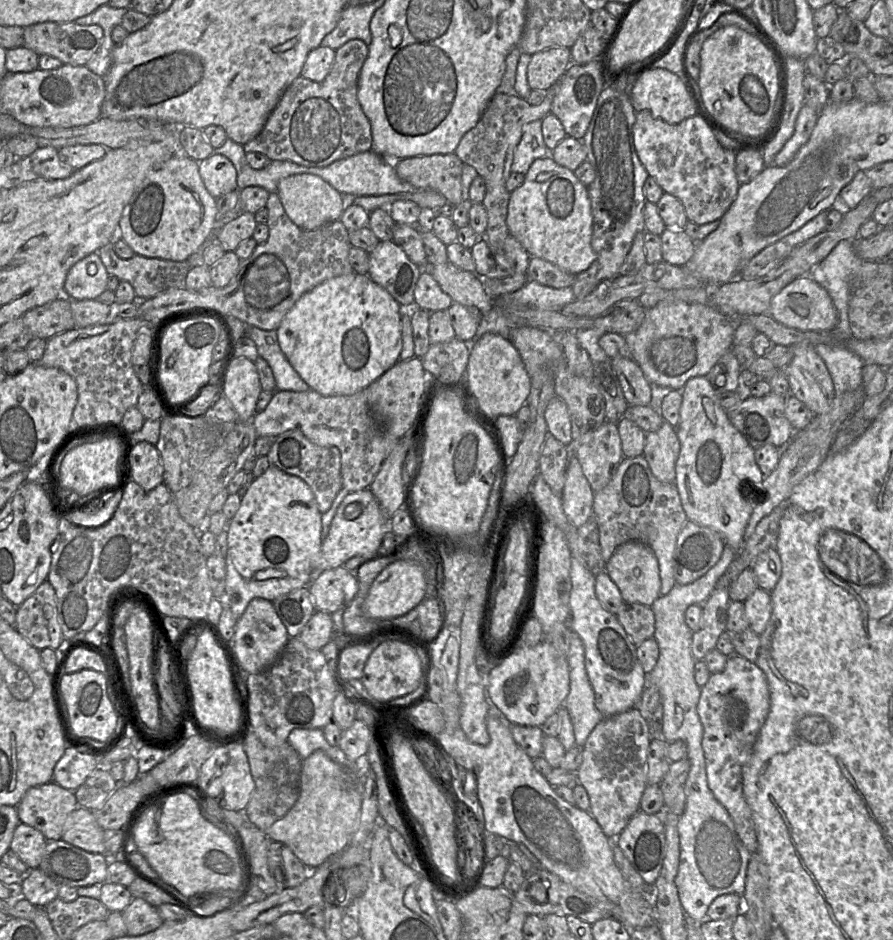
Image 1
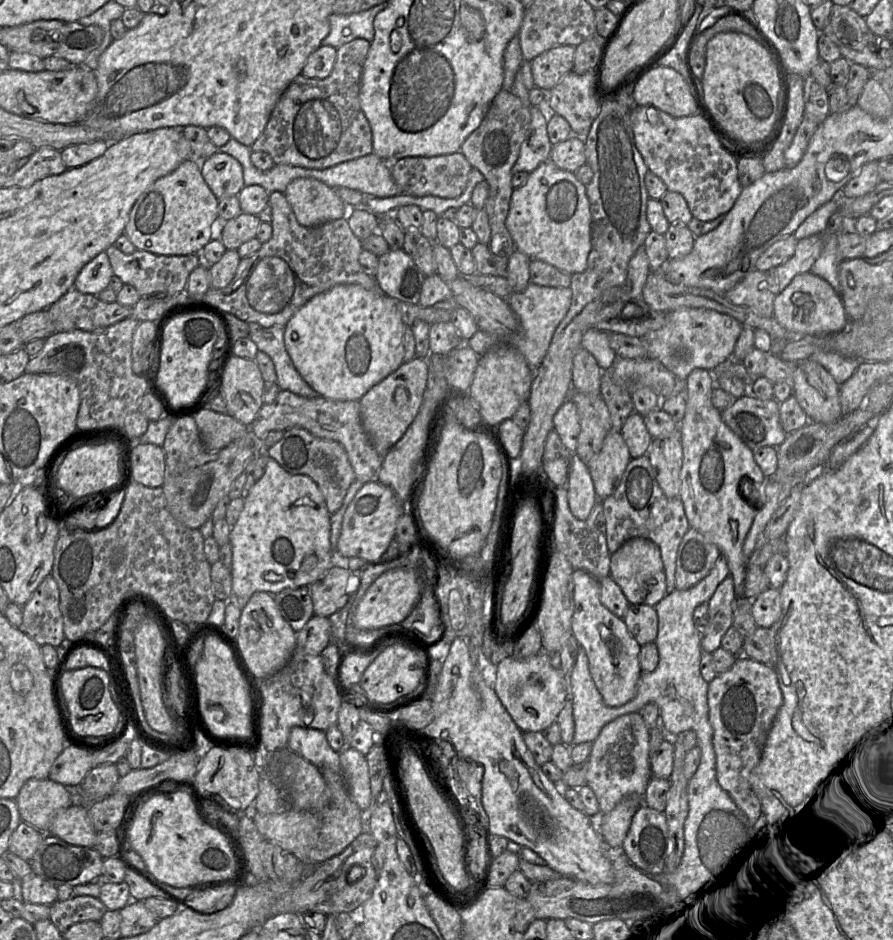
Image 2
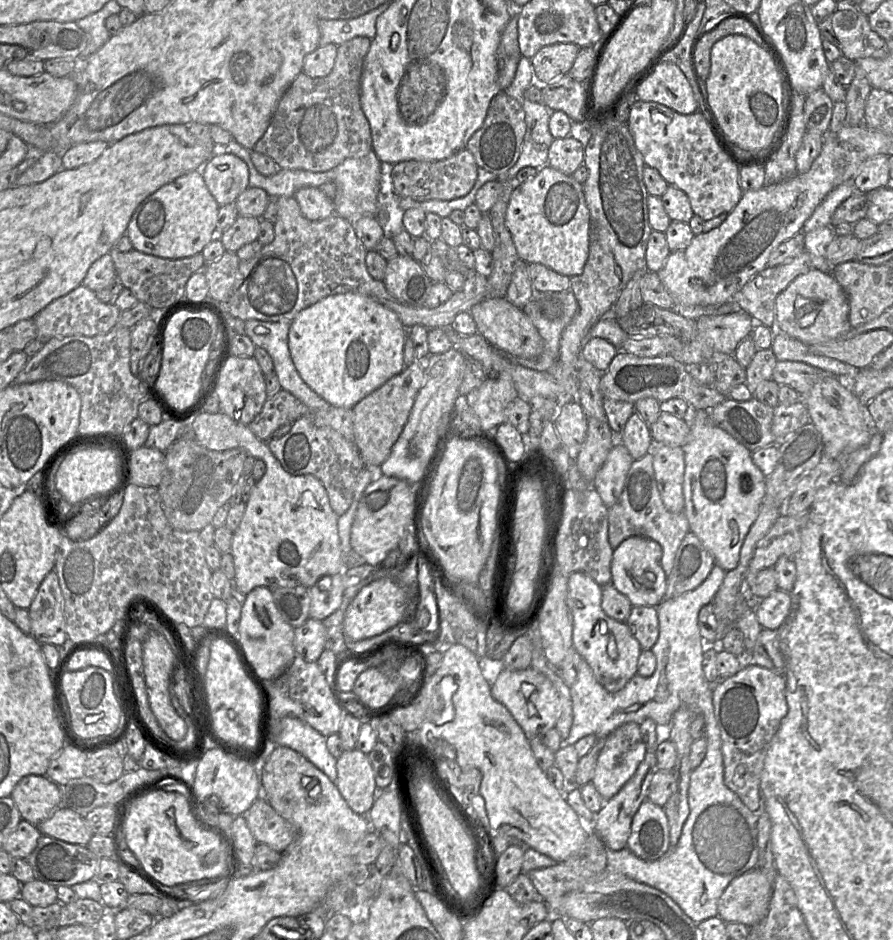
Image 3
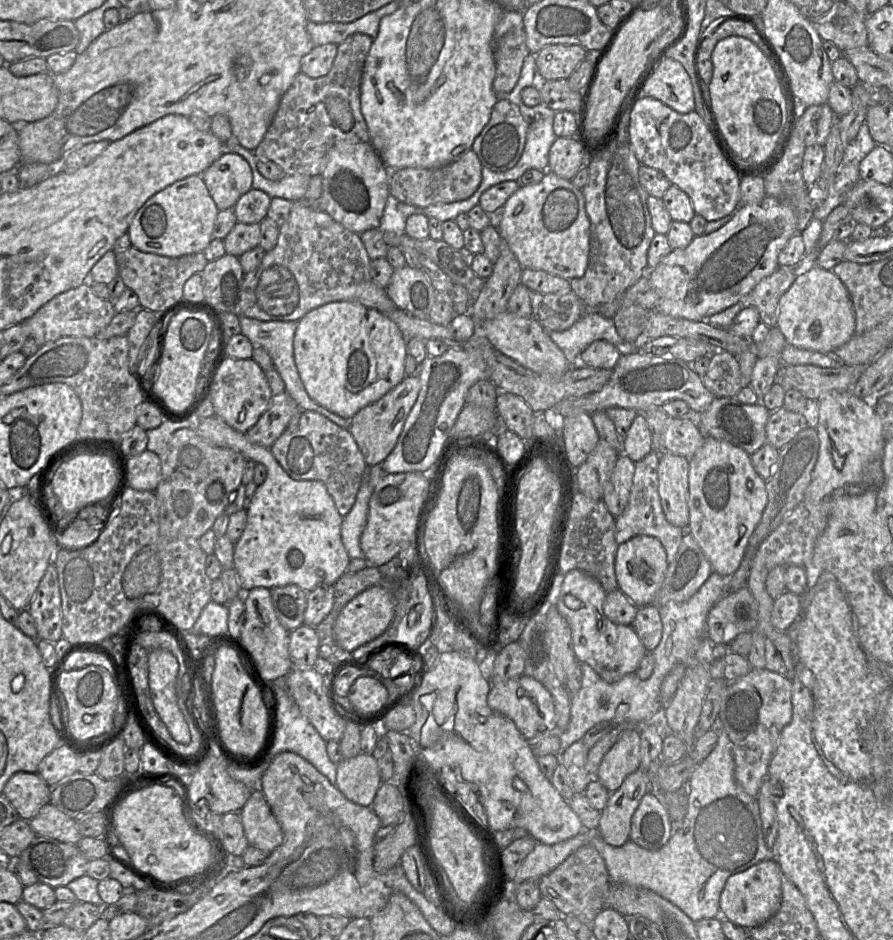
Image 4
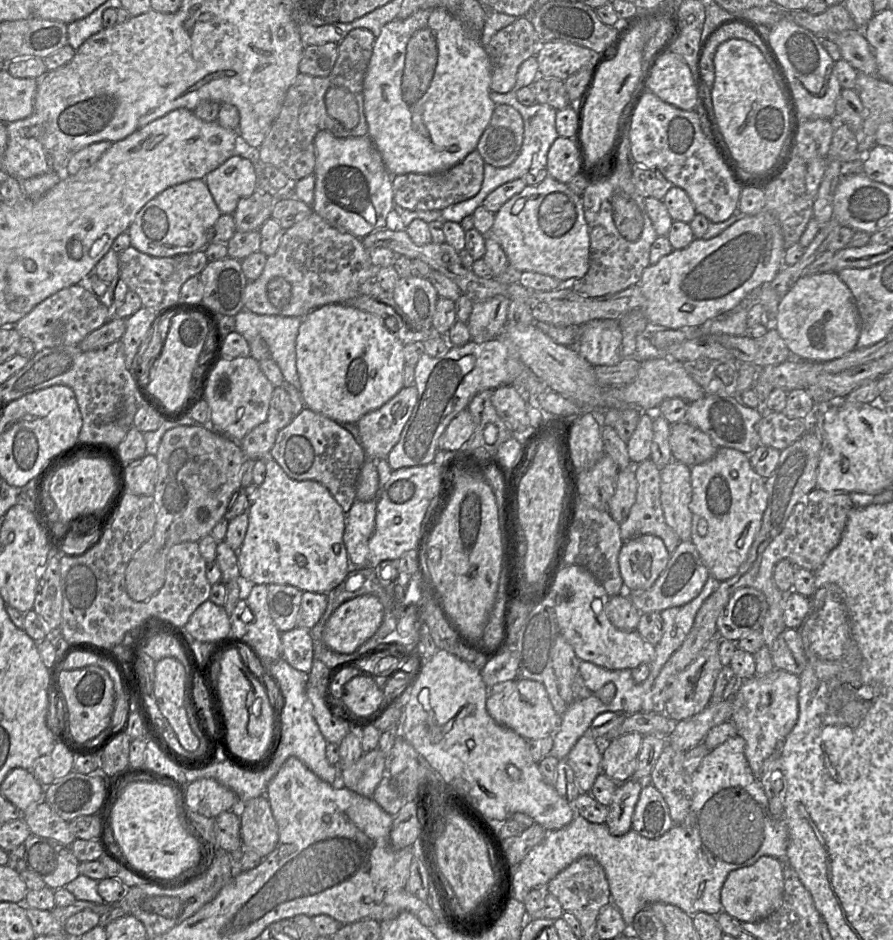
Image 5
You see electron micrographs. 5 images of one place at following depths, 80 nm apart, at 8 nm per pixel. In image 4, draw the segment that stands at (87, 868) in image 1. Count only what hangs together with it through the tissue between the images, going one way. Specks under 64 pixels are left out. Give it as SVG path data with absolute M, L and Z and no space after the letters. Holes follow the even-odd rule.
M35 836L17 857L38 879L51 888L64 887L86 875L88 859L76 844Z

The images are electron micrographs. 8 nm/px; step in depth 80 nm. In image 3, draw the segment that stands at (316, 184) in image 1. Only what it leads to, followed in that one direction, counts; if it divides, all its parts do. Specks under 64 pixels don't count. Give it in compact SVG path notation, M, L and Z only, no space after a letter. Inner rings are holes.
M305 187L297 190L293 198L299 204L301 213L311 221L318 221L335 214L333 200L318 187Z

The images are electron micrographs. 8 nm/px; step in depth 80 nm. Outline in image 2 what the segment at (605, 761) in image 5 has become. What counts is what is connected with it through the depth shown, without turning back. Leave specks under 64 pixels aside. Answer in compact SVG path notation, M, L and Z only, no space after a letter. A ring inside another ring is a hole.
M634 712L634 713L628 713L628 714L624 714L624 715L621 715L619 717L617 717L616 719L612 720L611 722L607 723L600 731L598 737L592 742L592 749L591 749L591 752L590 752L590 755L588 757L588 770L587 770L587 773L586 773L586 785L588 785L594 792L596 798L597 798L597 801L599 803L599 807L600 807L600 811L602 814L605 814L605 813L608 813L610 812L611 810L613 810L615 808L615 806L620 802L622 801L624 798L626 797L629 797L629 796L643 796L643 802L644 802L644 793L646 791L646 788L648 786L648 783L650 781L650 779L653 777L652 776L652 773L651 773L651 768L650 768L650 761L649 761L649 742L650 742L650 731L649 729L646 727L645 725L645 722L641 716L641 714L639 712Z

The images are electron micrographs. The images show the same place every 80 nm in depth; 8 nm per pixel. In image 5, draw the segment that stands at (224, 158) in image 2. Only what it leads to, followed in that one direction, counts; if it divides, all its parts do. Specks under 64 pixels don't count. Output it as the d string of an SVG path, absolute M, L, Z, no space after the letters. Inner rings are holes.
M243 147L204 179L222 214L233 214L238 201L257 190L255 168Z

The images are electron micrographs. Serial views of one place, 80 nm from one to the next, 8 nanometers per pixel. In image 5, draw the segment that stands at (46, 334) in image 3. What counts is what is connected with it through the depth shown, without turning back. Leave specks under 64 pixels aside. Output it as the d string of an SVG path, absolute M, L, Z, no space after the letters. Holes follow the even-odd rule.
M84 283L61 289L36 305L14 327L22 338L29 339L35 352L58 345L78 345L87 335L112 317L112 310Z

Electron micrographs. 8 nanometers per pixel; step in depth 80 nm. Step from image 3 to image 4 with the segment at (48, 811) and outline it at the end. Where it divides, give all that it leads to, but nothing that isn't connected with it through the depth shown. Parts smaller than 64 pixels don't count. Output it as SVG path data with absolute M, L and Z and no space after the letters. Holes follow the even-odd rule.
M17 772L4 786L2 795L16 809L20 819L29 821L50 801L50 786L38 773Z

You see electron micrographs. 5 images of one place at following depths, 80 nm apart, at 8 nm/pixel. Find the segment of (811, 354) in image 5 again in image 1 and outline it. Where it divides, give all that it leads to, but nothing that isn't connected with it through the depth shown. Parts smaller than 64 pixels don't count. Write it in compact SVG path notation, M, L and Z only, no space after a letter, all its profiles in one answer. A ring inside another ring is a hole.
M802 276L776 294L769 314L779 323L802 331L832 331L838 324L838 312L827 292L811 276Z

